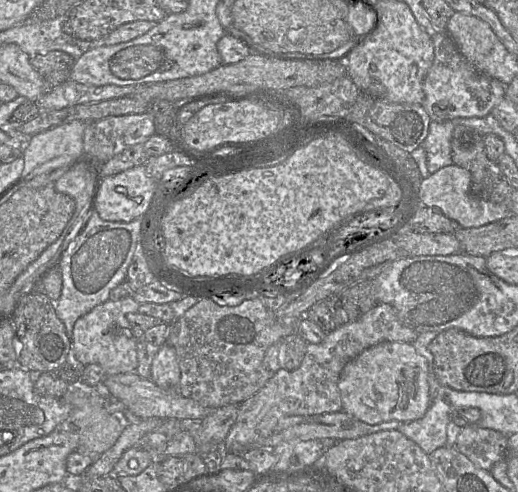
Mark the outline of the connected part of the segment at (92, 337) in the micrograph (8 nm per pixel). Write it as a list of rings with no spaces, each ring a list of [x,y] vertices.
[[[133,298],[107,300],[78,318],[71,336],[71,349],[74,351],[76,360],[84,366],[99,364],[107,376],[136,373],[137,335],[126,316],[128,313],[137,313],[139,305]]]

